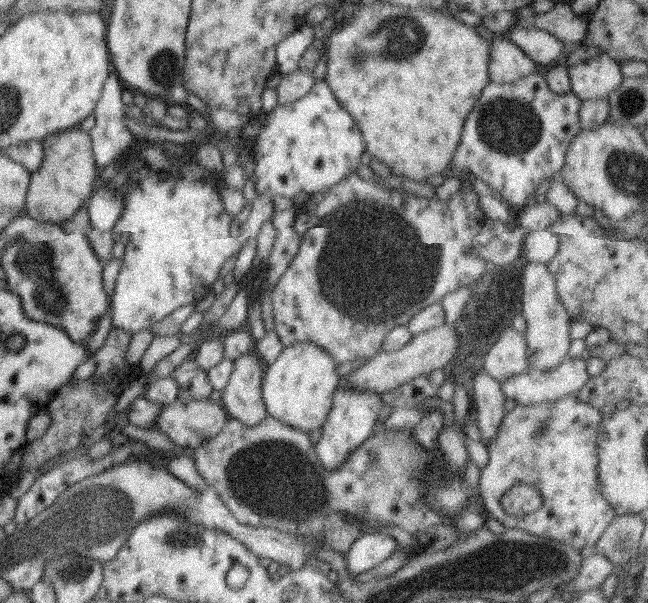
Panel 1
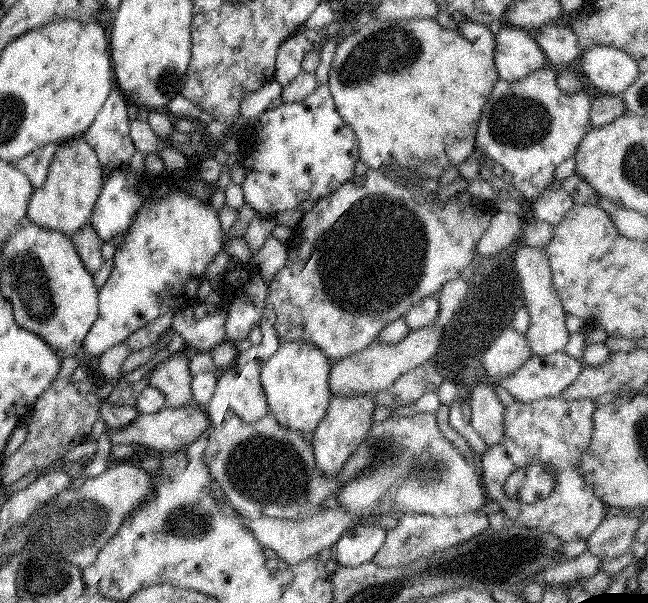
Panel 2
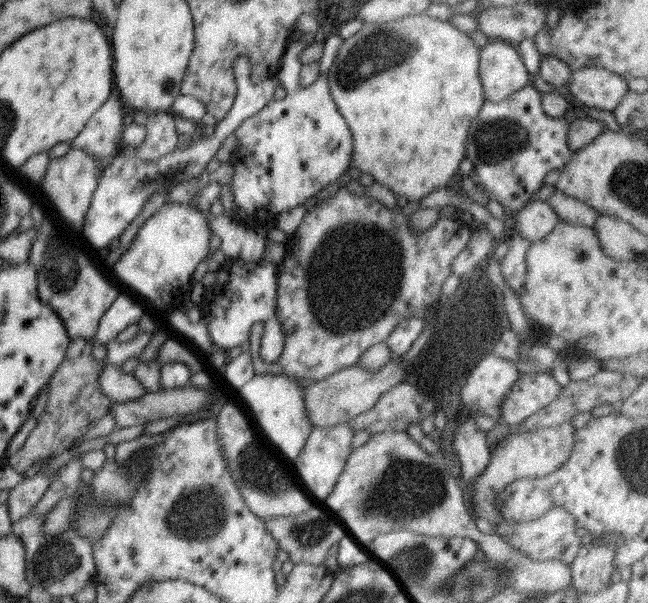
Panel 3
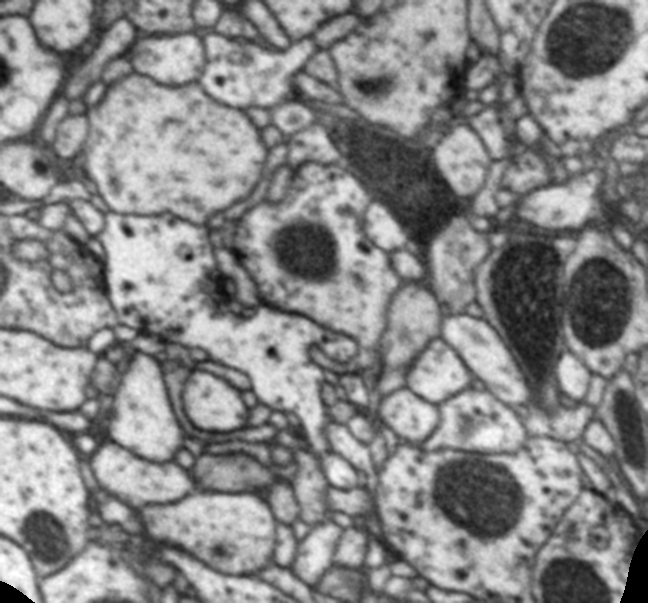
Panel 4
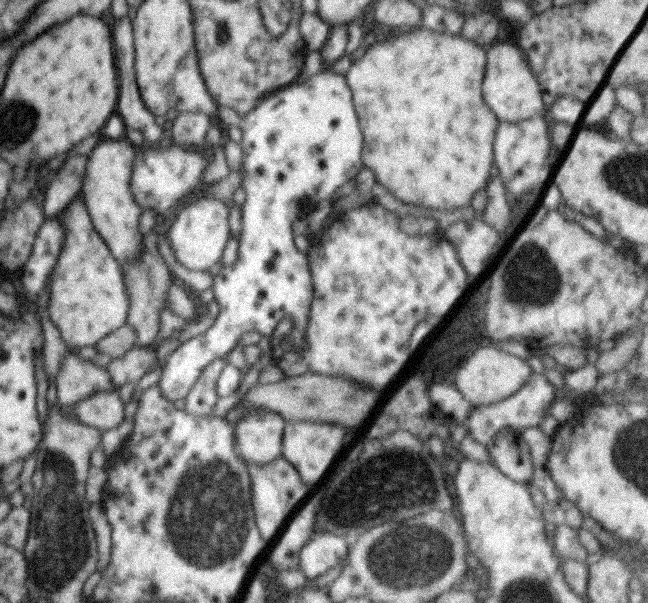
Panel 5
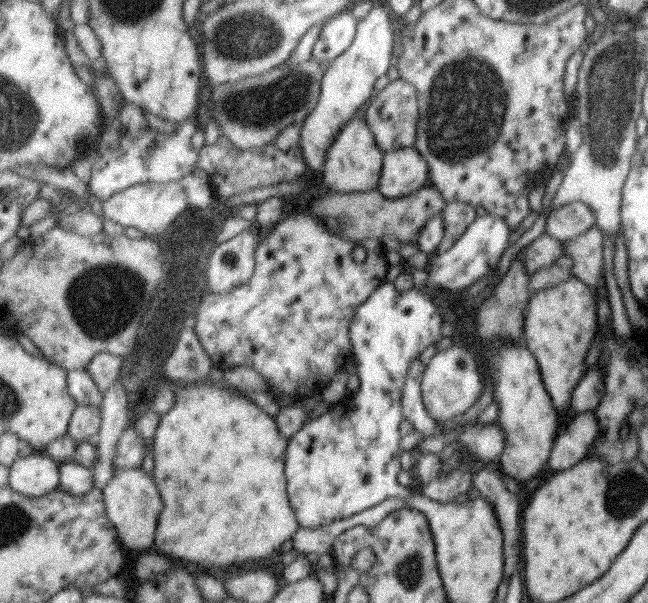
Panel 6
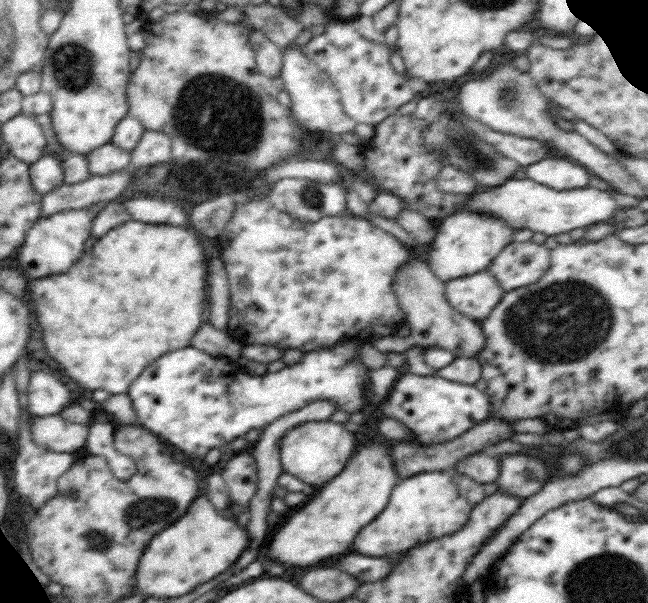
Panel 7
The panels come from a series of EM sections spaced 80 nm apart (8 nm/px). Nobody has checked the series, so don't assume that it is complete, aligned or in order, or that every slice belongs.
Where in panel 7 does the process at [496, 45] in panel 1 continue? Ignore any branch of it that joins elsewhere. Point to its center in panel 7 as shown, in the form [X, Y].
[53, 244]

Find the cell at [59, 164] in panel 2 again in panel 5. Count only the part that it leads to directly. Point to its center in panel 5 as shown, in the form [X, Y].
[114, 215]

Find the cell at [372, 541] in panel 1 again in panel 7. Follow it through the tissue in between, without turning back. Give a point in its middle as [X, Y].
[557, 172]

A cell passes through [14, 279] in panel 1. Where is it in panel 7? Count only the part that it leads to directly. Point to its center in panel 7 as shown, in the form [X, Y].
[426, 506]

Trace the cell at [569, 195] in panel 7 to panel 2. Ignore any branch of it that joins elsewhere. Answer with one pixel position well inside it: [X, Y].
[348, 421]

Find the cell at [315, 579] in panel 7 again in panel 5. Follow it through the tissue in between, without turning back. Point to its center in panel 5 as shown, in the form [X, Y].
[69, 178]

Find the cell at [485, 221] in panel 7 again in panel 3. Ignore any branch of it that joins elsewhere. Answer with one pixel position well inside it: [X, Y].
[278, 428]

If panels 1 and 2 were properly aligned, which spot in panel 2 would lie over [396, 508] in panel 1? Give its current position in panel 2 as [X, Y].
[394, 499]

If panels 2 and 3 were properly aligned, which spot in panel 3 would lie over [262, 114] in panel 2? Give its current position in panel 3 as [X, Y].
[262, 112]

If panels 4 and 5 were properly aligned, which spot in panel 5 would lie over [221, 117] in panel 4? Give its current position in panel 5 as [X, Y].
[471, 148]

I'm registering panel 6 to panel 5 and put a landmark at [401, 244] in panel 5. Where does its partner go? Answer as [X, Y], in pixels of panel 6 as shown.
[251, 361]

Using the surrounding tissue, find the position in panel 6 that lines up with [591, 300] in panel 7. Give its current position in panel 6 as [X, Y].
[461, 73]

